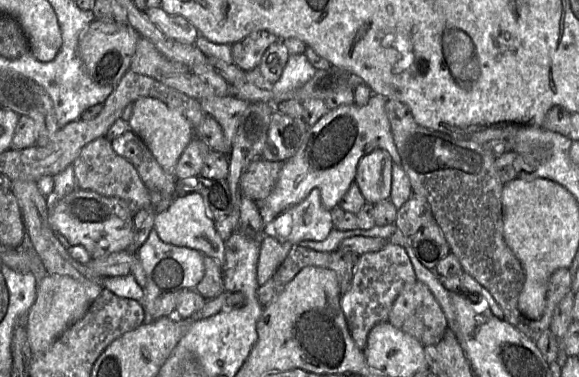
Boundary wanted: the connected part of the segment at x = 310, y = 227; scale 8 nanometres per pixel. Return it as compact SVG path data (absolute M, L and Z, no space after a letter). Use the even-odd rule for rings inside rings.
M313 188L301 202L282 211L273 221L264 224L263 233L264 235L274 237L280 241L286 241L292 245L299 245L304 240L324 240L333 228L331 212L323 207L319 189ZM278 217L284 217L285 220L286 217L291 217L290 224L289 226L287 225L287 236L285 237L280 237L279 235L281 234L275 229L275 223Z

